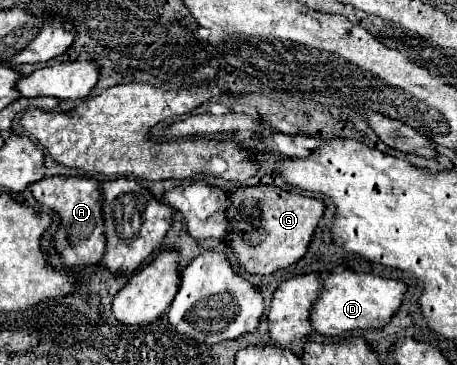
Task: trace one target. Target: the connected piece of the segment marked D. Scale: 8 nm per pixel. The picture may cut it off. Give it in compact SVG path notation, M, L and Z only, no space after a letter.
M346 270L342 274L330 274L324 280L322 294L312 308L312 328L324 336L338 336L350 330L374 330L390 322L398 312L406 294L406 284L374 274L356 274Z

